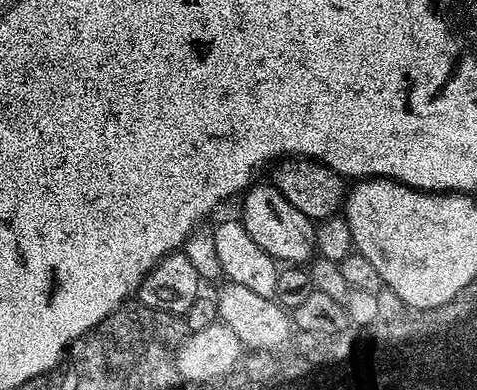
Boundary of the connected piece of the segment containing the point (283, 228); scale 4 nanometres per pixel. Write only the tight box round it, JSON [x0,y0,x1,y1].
[241,182,316,265]

